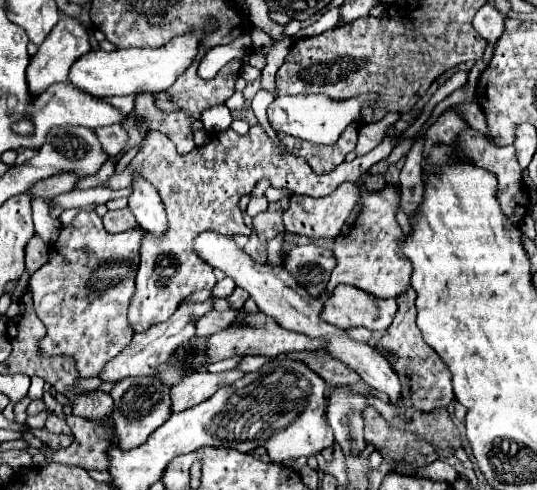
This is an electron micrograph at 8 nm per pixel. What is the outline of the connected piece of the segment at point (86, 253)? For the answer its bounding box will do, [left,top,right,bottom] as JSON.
[30,211,144,377]

